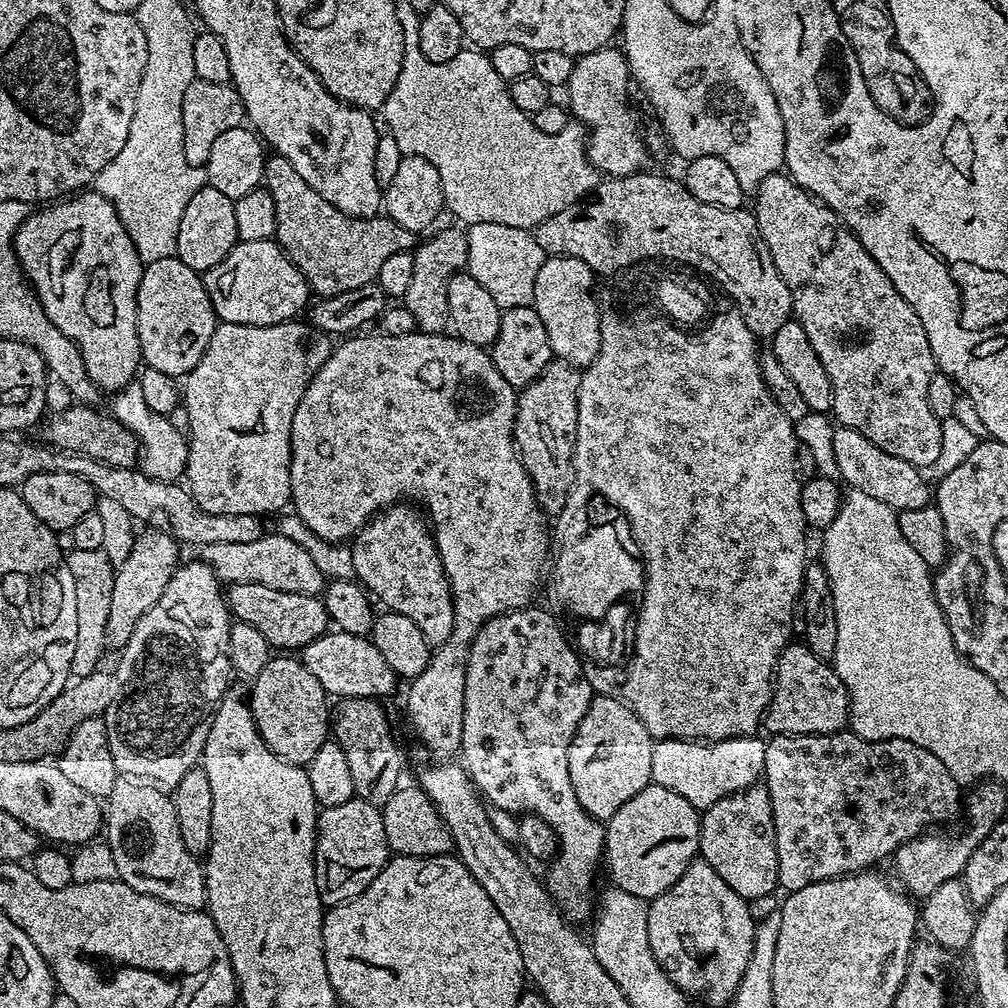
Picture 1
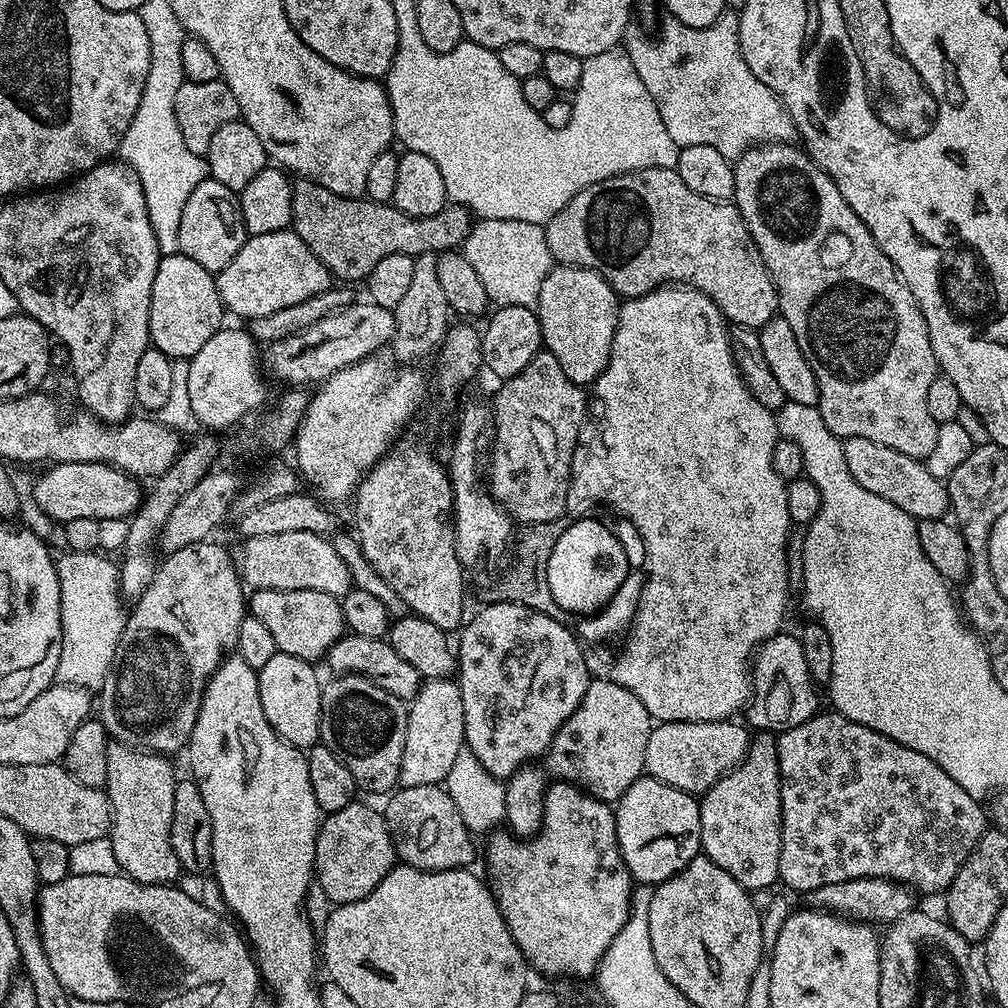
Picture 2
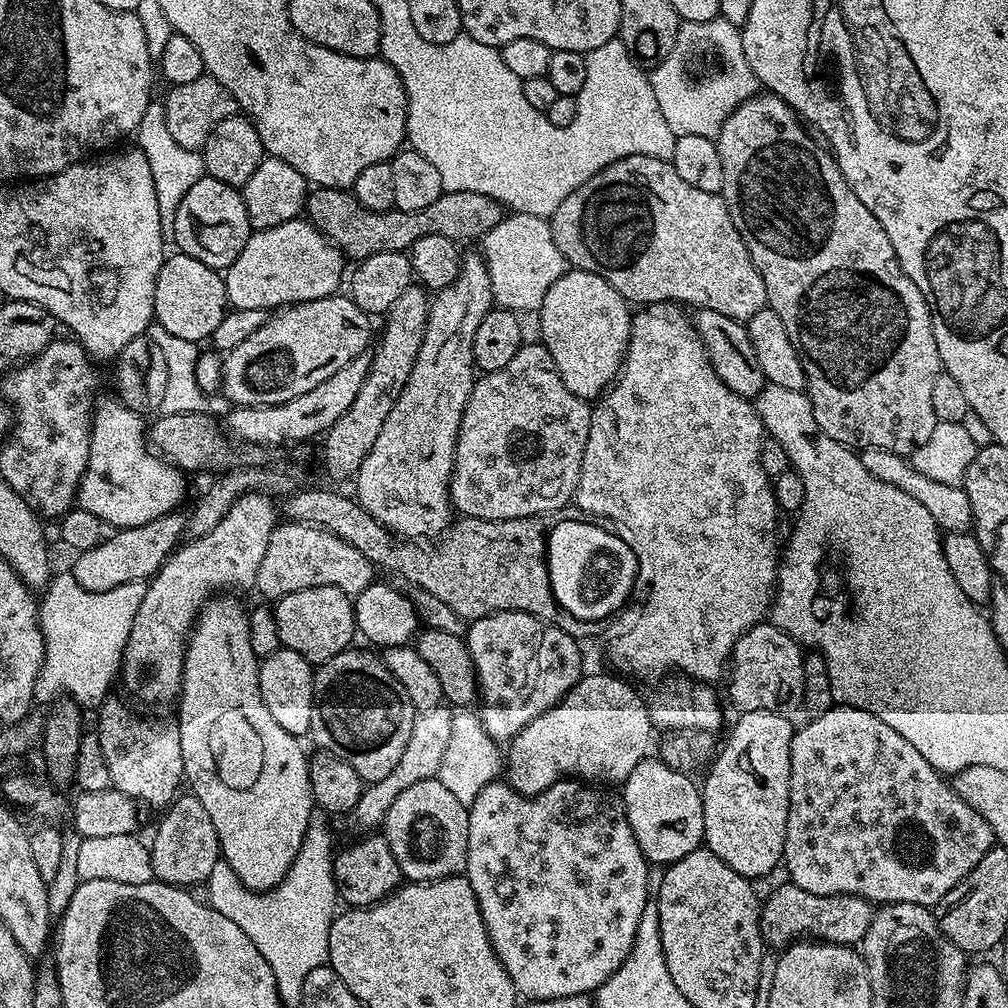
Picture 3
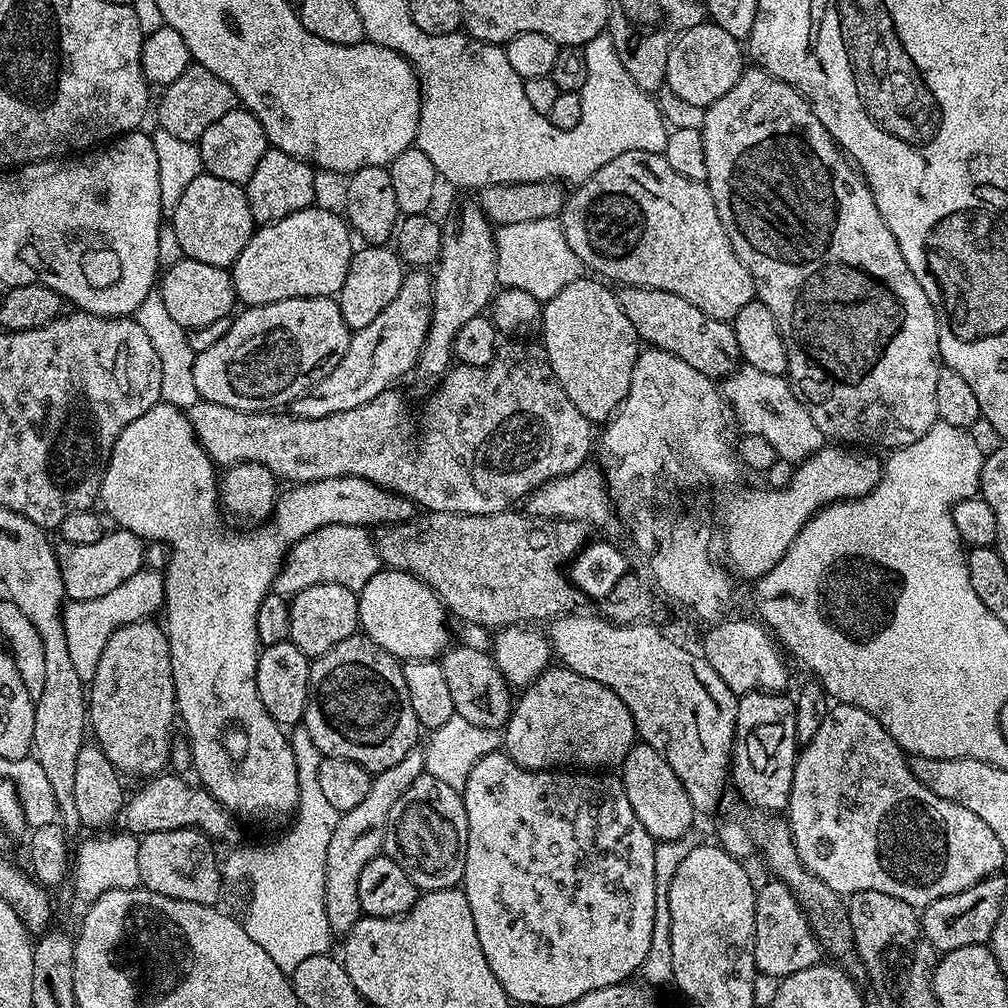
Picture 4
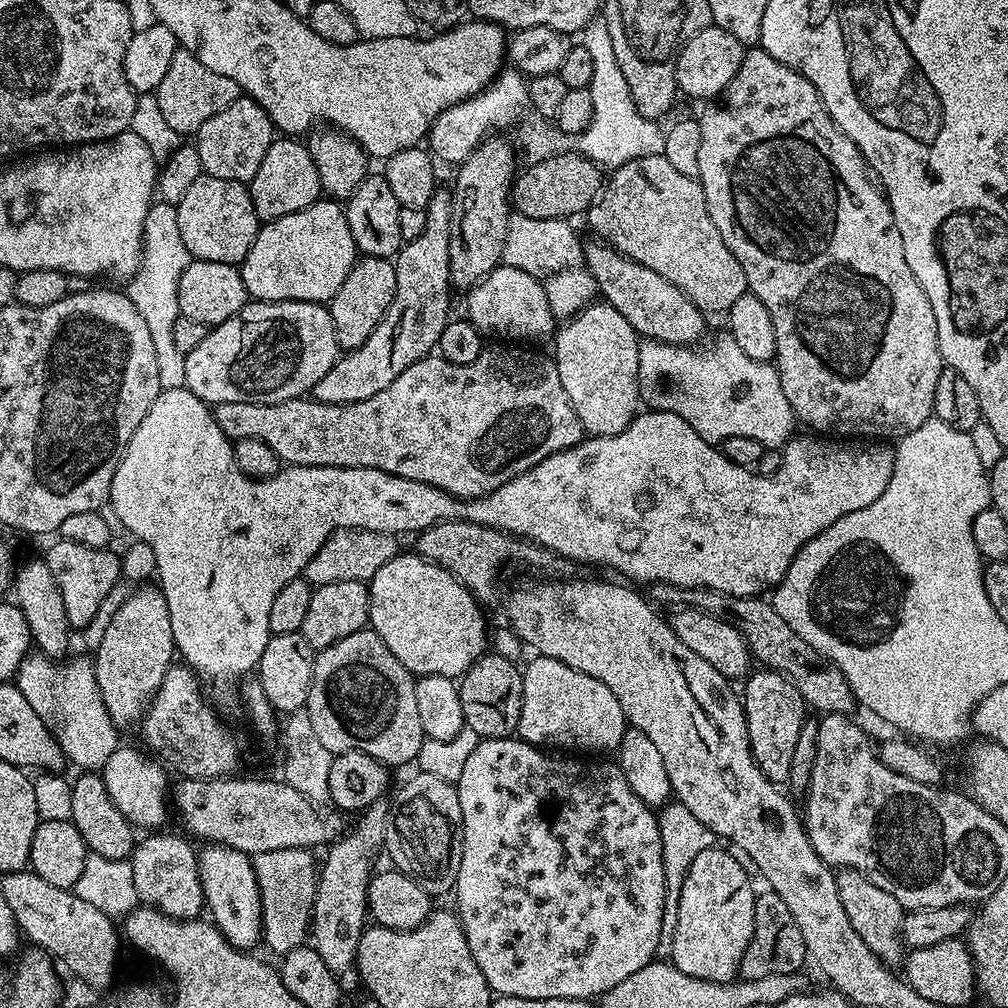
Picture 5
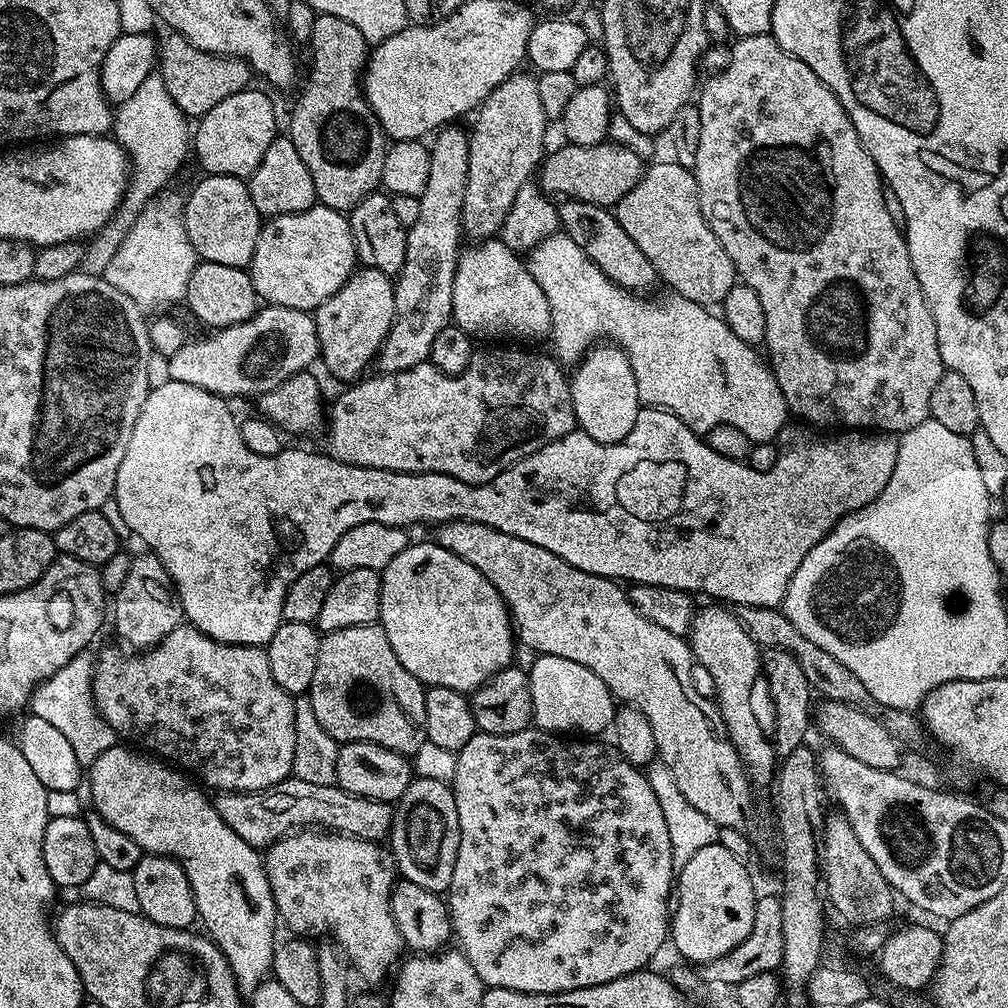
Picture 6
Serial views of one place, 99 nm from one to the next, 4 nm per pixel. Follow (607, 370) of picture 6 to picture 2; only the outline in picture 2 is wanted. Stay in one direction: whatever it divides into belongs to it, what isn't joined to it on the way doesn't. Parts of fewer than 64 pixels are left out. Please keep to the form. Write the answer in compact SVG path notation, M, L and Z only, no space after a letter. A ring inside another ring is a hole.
M561 264L546 274L534 311L540 317L543 347L558 358L566 378L581 386L595 385L610 358L620 313L616 291L594 270Z

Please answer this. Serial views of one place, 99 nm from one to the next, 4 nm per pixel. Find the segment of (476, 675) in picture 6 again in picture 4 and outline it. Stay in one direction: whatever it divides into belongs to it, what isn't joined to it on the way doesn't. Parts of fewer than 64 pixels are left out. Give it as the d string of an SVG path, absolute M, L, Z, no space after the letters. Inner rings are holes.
M384 566L381 567L378 574L374 574L374 578L370 578L370 582L366 582L366 586L360 588L358 595L360 598L358 614L363 635L378 642L378 646L382 646L382 650L386 650L401 662L436 660L444 655L450 644L450 616L443 602L436 597L436 591L426 582L422 582L409 572Z

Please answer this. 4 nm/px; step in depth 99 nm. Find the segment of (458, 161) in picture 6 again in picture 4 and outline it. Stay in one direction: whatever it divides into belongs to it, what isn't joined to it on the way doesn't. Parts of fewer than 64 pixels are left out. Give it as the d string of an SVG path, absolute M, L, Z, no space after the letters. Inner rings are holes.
M424 270L409 271L398 294L394 294L394 302L390 302L390 306L386 306L386 310L382 310L374 322L352 332L350 346L346 354L342 354L342 362L338 362L338 366L334 366L326 378L314 382L314 386L292 401L291 415L326 418L326 414L366 406L366 402L378 398L378 394L389 391L395 380L402 379L407 372L409 375L415 369L430 330L431 317L432 276Z

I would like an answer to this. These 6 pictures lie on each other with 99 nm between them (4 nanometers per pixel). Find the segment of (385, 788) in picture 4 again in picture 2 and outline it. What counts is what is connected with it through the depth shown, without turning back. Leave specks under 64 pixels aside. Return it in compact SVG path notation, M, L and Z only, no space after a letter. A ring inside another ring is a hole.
M455 679L424 680L415 698L408 704L406 746L402 746L400 788L443 785L454 766L454 758L465 751L464 711L460 685Z

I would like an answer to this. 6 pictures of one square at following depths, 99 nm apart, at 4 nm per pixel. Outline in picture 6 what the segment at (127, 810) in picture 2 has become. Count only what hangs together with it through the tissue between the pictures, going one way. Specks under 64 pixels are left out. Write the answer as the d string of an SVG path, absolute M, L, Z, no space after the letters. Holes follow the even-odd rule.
M154 554L148 556L132 556L130 574L126 574L126 582L122 582L122 590L115 593L116 600L116 632L129 644L132 650L148 650L159 644L170 630L180 627L184 620L184 612L180 609L180 601L174 595L172 577L164 564Z

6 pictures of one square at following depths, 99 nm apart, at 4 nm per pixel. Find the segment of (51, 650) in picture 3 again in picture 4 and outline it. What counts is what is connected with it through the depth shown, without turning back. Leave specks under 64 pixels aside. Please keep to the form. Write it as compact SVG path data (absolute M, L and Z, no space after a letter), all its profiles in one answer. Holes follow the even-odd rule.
M141 568L138 574L130 574L117 590L110 594L102 594L102 598L89 600L72 600L64 605L64 629L66 630L66 647L70 649L70 662L74 662L74 670L80 679L91 681L98 670L98 658L102 658L102 650L106 650L106 642L110 642L110 634L127 624L137 624L139 620L155 617L164 607L164 572L156 572L153 568Z

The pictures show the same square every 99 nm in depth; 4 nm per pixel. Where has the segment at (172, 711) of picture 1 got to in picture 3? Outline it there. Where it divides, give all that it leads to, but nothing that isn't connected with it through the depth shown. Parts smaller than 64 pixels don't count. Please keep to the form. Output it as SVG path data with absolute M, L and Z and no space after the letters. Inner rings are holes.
M249 490L236 497L226 510L226 514L222 518L222 522L218 522L218 526L214 526L214 530L210 530L206 534L189 539L187 542L181 543L176 551L165 560L163 566L156 572L151 580L147 581L148 589L142 598L142 606L138 606L138 614L134 614L134 626L130 626L130 636L124 647L124 658L120 661L119 679L124 679L124 688L137 700L140 704L172 704L175 705L180 698L180 683L182 682L182 674L184 673L184 649L188 643L188 634L192 631L192 625L196 623L196 617L199 616L201 608L213 599L217 594L223 593L225 590L236 590L232 588L249 588L251 589L256 582L258 574L258 566L262 562L262 554L266 554L266 546L270 542L270 534L276 528L278 523L278 508L274 505L273 497L255 490Z

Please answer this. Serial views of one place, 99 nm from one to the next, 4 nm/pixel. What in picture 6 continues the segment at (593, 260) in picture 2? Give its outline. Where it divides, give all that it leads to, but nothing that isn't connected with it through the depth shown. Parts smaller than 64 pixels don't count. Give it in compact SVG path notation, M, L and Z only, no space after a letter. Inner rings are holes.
M675 162L649 163L634 188L616 203L614 211L622 230L634 238L634 246L646 254L657 277L665 280L675 295L695 304L723 305L726 294L738 282L736 267L702 214L693 169Z

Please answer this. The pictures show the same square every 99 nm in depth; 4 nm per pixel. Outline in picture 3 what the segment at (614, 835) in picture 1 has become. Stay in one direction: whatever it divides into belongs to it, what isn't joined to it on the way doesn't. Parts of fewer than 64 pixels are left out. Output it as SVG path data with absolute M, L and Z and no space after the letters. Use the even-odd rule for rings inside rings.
M646 758L630 770L622 785L624 812L649 865L667 866L701 847L704 815L700 788L687 772L679 772L659 758Z

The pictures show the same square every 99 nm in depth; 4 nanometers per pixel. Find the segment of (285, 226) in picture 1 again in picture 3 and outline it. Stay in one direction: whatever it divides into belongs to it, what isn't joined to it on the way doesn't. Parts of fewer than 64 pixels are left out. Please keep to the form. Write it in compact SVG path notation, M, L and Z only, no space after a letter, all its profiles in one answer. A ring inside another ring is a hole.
M313 187L308 193L307 219L324 233L349 261L359 262L370 258L370 254L383 252L407 253L412 244L424 235L438 234L455 242L483 238L488 231L504 219L505 209L494 198L486 194L474 194L470 190L444 192L426 210L421 212L375 212L366 210L362 202L351 191L335 188Z

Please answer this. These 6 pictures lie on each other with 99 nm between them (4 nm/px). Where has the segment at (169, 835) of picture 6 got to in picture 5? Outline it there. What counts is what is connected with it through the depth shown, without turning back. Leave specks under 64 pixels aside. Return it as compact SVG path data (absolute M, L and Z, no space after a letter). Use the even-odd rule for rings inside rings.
M117 746L114 754L110 754L110 758L106 758L102 775L106 782L106 794L110 794L114 806L118 806L118 810L122 810L122 814L129 822L137 829L160 830L167 825L164 823L168 820L168 812L170 816L169 773L163 763L155 764L151 760L153 757L147 751L144 752L139 752L136 748ZM209 843L199 849L200 881L203 884L204 901L211 921L234 947L241 951L254 948L261 941L261 896L251 859L243 852L228 848L225 844Z

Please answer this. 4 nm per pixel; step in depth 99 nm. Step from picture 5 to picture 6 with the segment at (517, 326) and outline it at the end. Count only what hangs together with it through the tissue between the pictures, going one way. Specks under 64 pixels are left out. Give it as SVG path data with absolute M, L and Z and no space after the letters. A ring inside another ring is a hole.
M489 238L477 246L476 248L465 247L461 251L459 258L456 260L456 273L454 274L454 294L452 295L452 320L457 328L460 328L467 336L479 338L485 336L488 342L528 342L524 340L540 340L549 335L552 331L552 315L550 314L550 302L546 298L546 294L542 290L542 286L538 286L538 282L530 273L528 273L528 265L517 253L510 251L504 245L504 241L499 238Z

